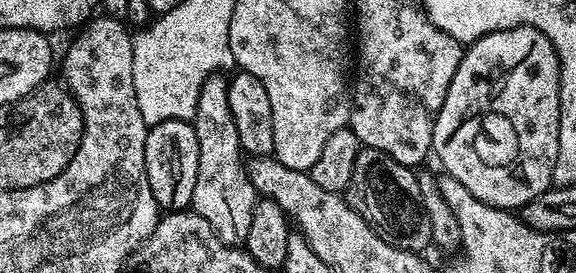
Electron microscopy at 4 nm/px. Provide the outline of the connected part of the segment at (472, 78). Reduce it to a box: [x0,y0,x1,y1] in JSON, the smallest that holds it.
[433,28,559,210]

